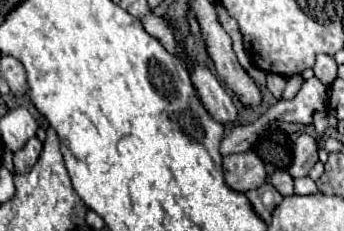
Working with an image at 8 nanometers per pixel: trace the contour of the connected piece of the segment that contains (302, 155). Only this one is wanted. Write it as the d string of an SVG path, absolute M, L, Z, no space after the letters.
M301 134L292 147L292 162L287 170L289 176L291 178L307 176L307 172L313 168L315 162L317 162L317 140L307 134Z

